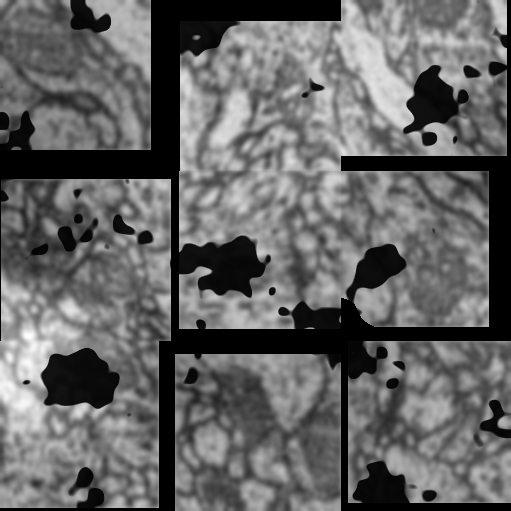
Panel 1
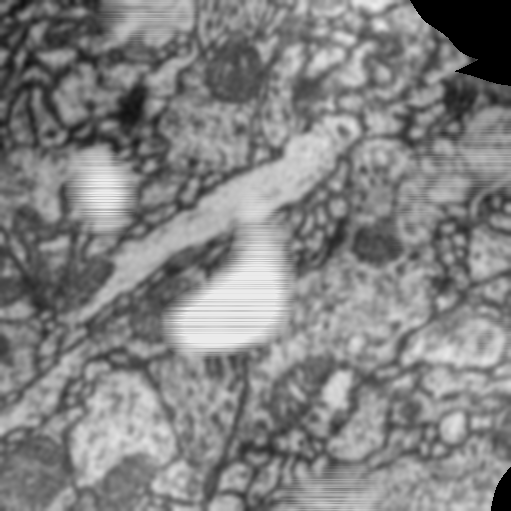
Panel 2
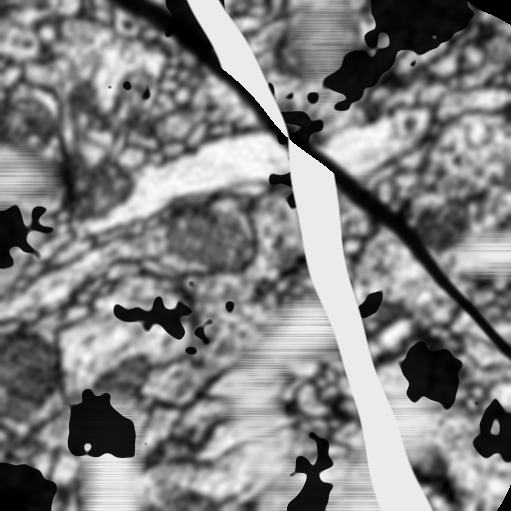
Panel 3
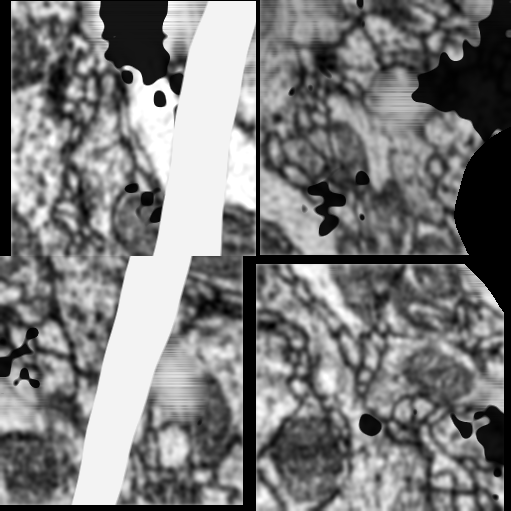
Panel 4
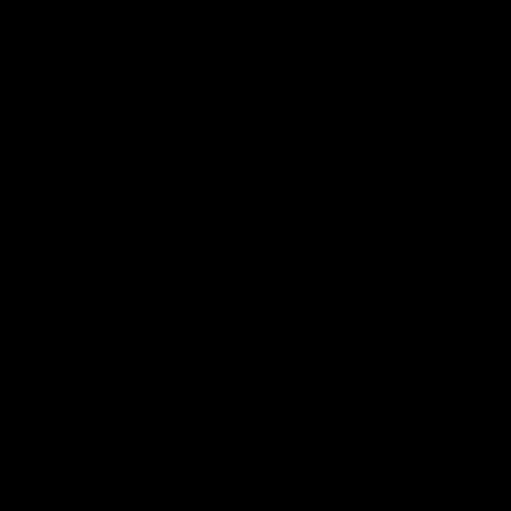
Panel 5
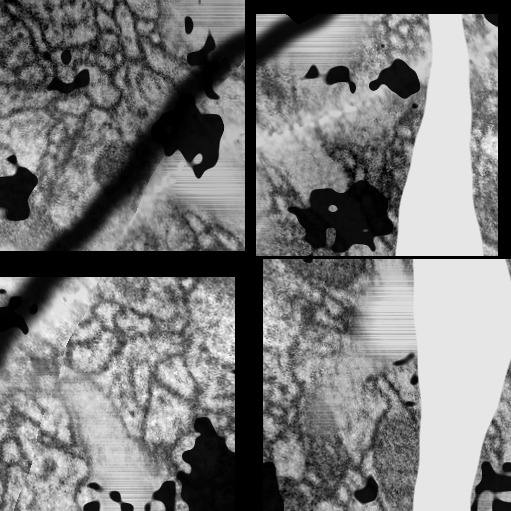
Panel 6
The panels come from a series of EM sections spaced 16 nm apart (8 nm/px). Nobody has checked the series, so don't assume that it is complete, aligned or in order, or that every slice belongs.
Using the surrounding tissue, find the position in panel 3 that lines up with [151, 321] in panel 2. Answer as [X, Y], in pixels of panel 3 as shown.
[191, 243]

